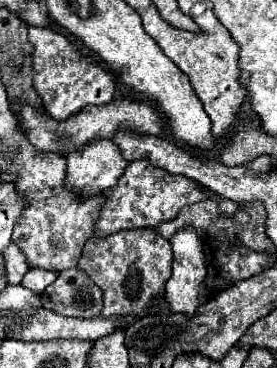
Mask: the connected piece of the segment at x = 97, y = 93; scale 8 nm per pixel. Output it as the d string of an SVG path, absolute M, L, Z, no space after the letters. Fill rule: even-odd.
M30 27L28 39L34 45L32 67L36 75L32 79L32 85L54 119L60 119L60 121L68 119L70 115L78 113L86 105L102 105L114 97L116 83L112 73L102 69L90 57L80 55L78 47L70 43L64 35L54 33L52 29L46 29L46 27Z

